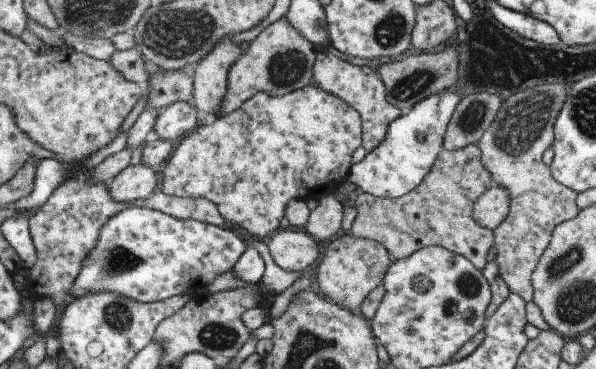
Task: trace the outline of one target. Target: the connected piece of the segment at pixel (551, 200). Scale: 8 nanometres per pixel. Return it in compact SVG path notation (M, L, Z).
M553 83L537 85L507 97L493 123L477 141L481 164L489 171L493 184L503 187L509 195L507 217L492 230L493 261L508 291L519 295L523 302L531 301L531 271L535 270L543 249L547 247L553 227L572 219L579 211L574 203L577 193L555 182L549 166L545 166L541 159L543 151L554 141L552 128L567 92L565 85Z

